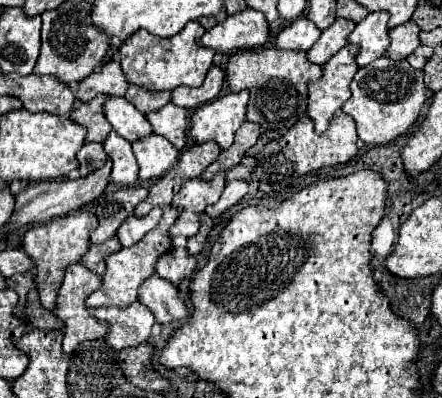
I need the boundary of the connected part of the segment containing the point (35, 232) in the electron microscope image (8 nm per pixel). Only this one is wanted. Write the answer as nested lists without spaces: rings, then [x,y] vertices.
[[[72,211],[68,215],[62,217],[54,217],[42,225],[36,225],[32,229],[28,229],[24,233],[22,239],[22,249],[26,251],[26,255],[34,261],[36,265],[36,289],[40,295],[40,305],[48,311],[54,311],[54,299],[58,295],[58,283],[62,283],[62,271],[72,265],[78,263],[80,257],[86,253],[86,247],[90,245],[90,231],[94,231],[94,227],[98,225],[98,221],[94,219],[92,213],[88,211]]]

